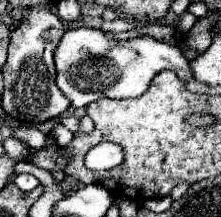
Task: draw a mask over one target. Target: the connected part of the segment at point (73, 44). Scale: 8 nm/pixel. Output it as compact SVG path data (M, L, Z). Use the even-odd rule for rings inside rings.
M88 28L82 30L70 30L62 36L54 60L56 60L56 84L64 92L66 98L70 98L74 108L88 106L90 102L96 102L102 96L108 98L136 98L142 96L152 78L170 68L178 70L178 76L182 80L192 80L192 68L188 60L182 56L182 52L168 44L154 38L132 38L132 40L112 40L104 38L102 30L94 30L94 36L90 36Z

